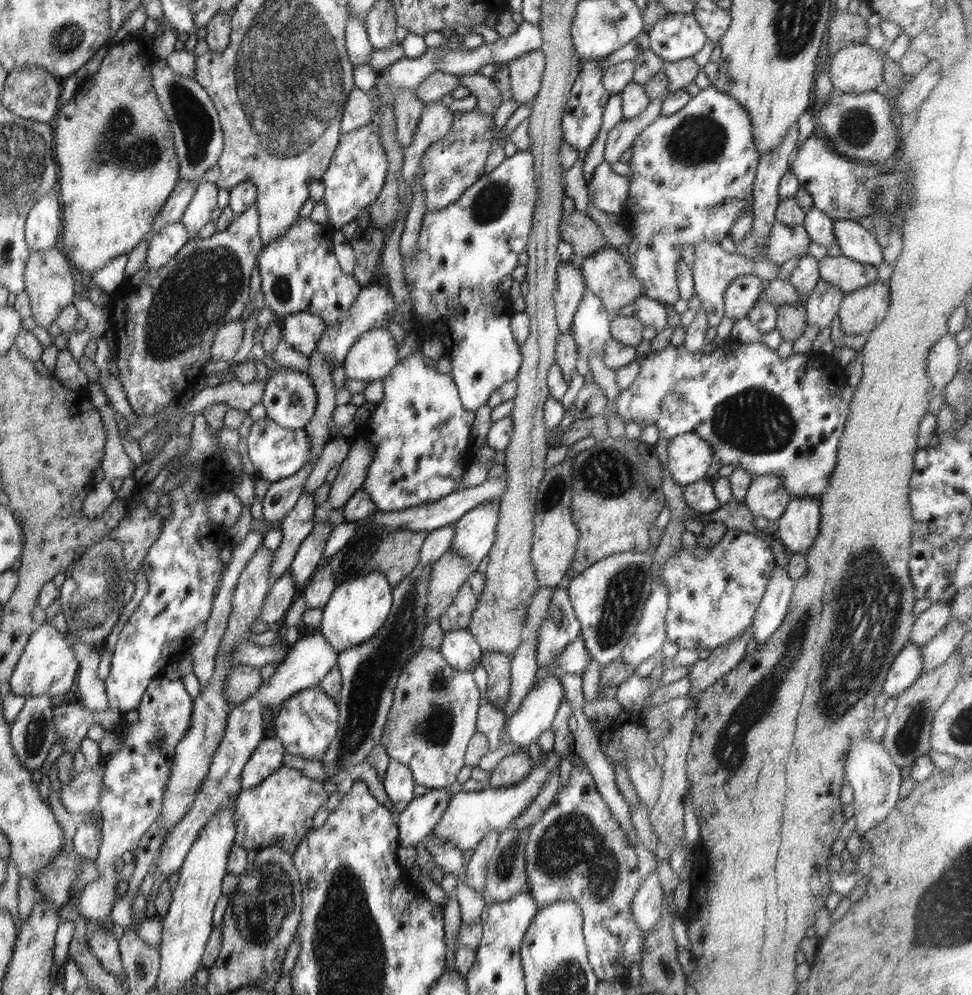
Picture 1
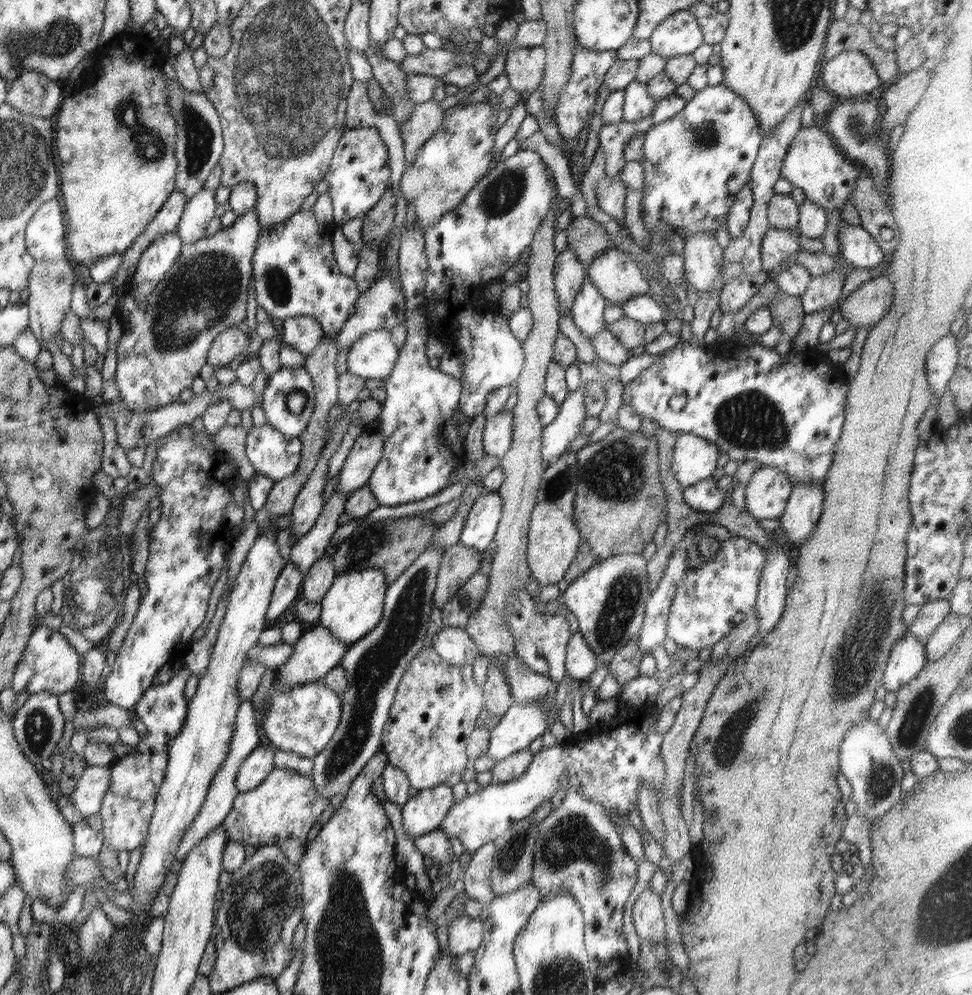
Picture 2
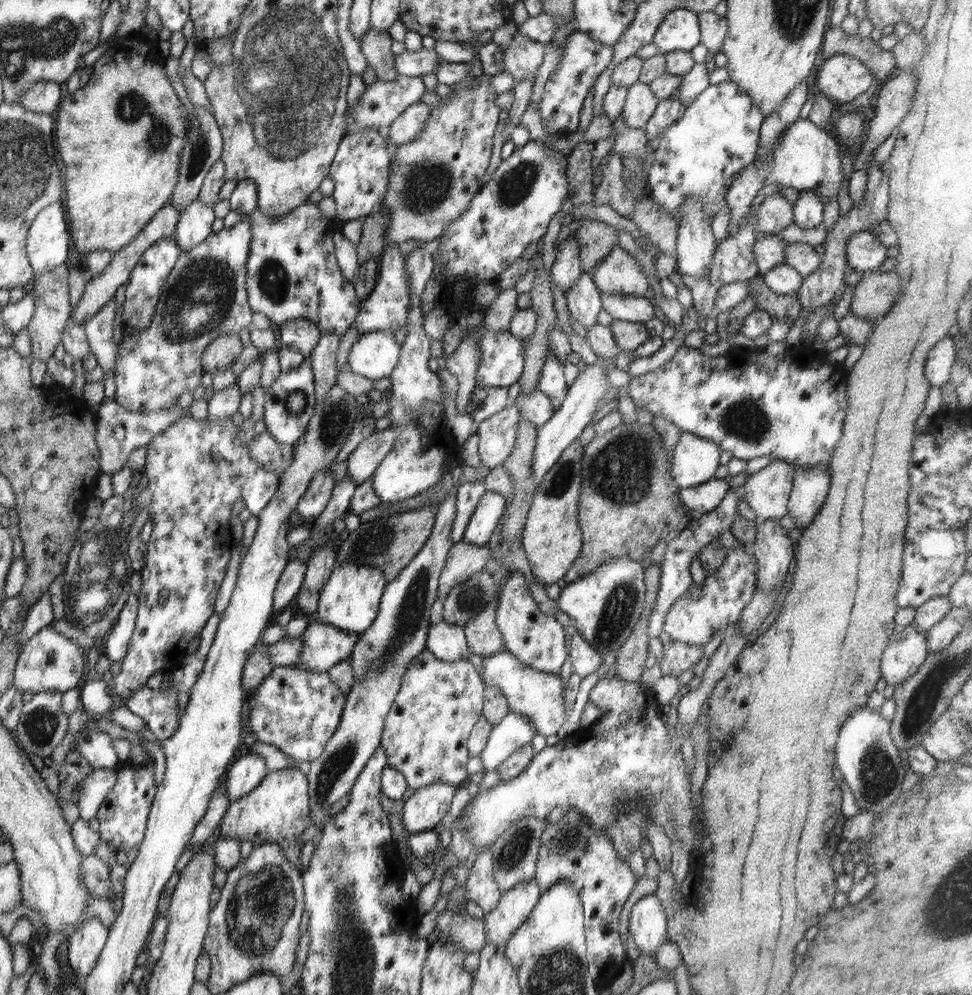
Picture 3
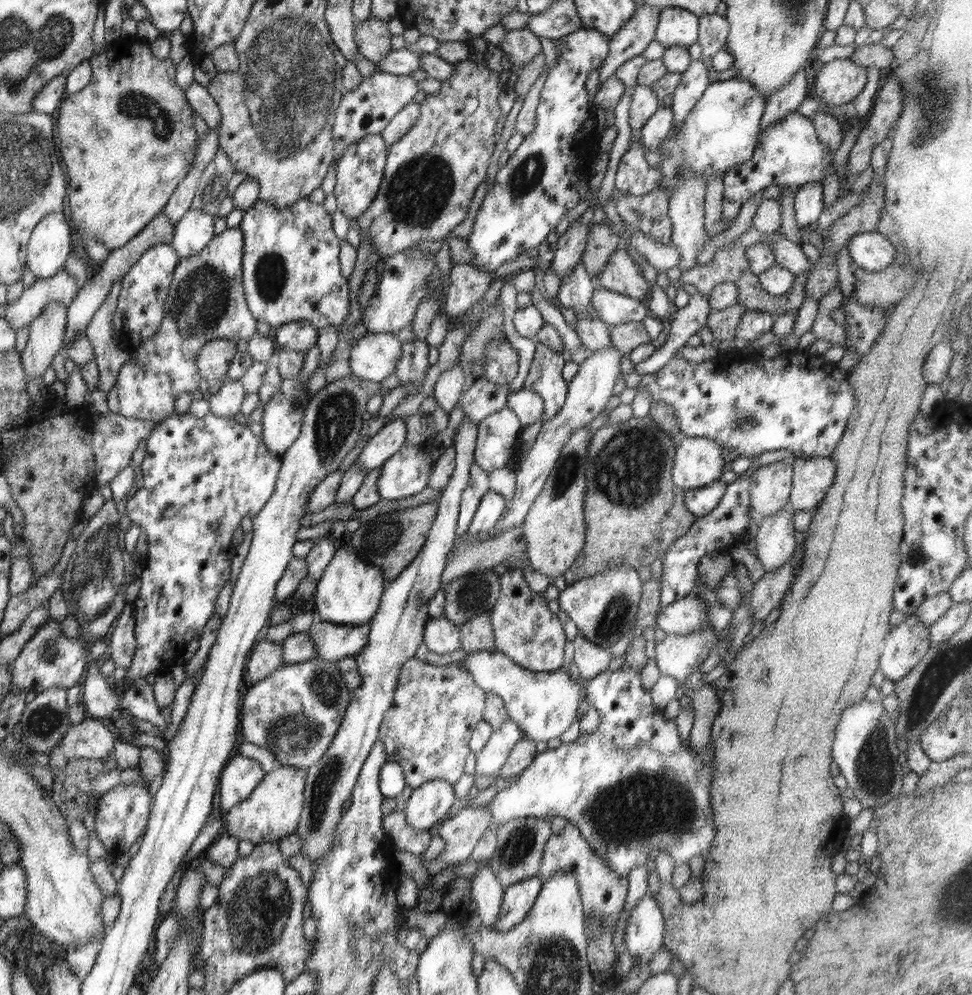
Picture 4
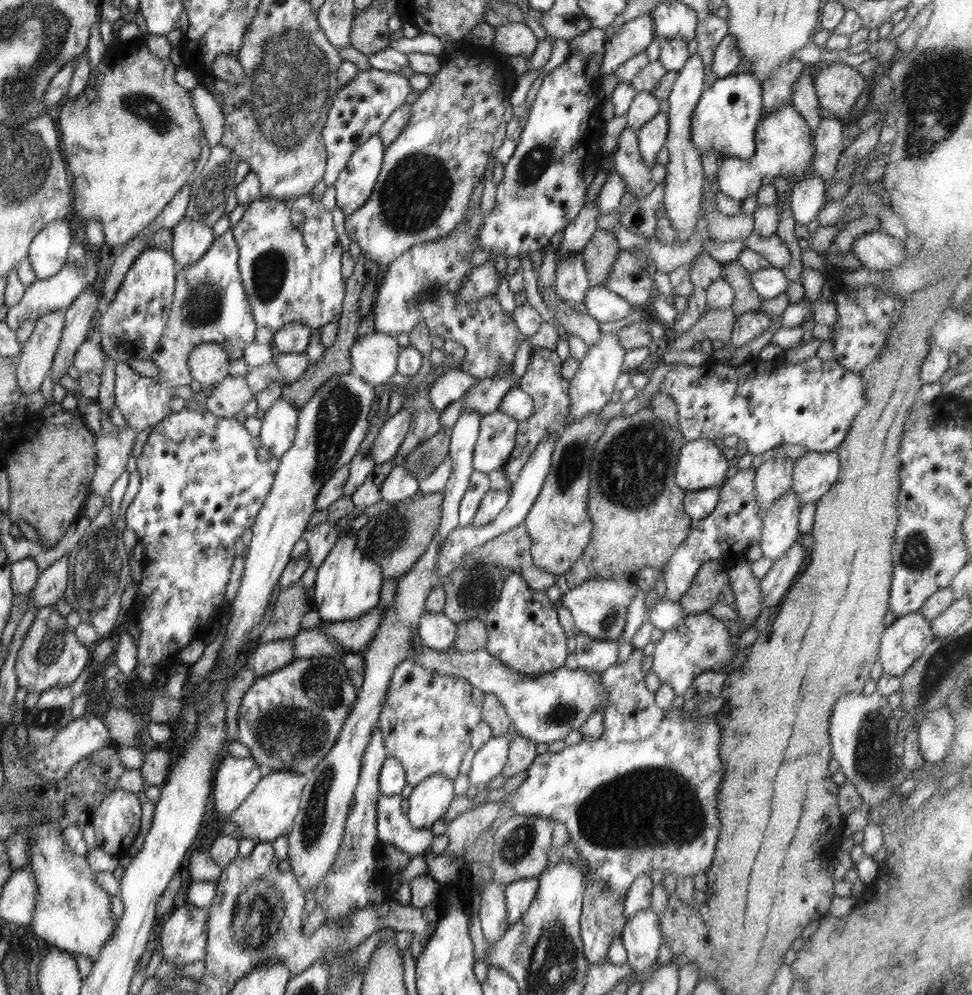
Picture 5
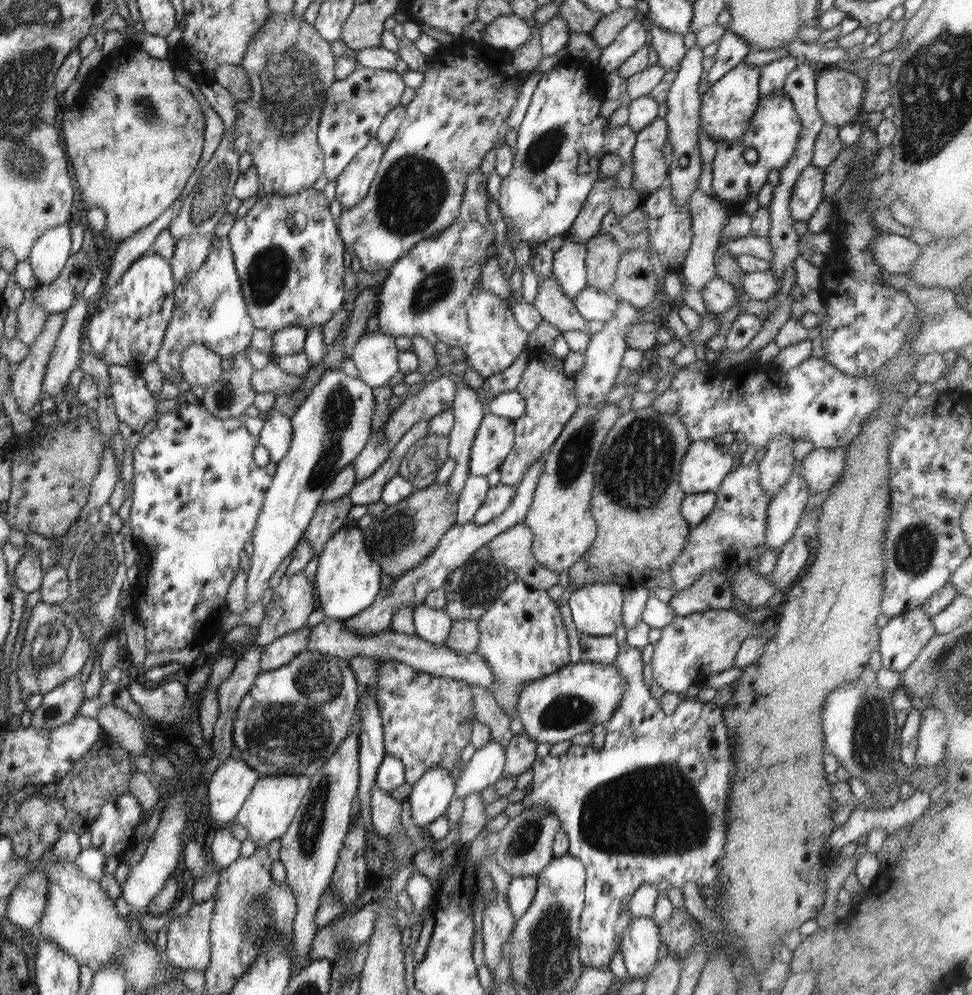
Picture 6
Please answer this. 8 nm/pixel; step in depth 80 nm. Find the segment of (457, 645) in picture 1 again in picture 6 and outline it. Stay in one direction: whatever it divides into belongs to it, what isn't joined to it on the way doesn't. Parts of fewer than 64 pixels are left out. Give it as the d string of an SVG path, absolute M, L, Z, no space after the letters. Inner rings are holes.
M424 603L413 608L415 634L432 644L444 645L448 638L453 620L447 610L436 610Z

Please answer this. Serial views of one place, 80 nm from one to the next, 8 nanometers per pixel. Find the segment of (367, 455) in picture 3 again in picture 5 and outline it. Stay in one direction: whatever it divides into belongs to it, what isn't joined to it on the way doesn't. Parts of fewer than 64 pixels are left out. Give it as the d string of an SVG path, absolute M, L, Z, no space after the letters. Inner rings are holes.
M410 410L396 411L390 413L389 417L368 450L368 455L376 462L376 465L394 459L410 429L410 421L412 421Z

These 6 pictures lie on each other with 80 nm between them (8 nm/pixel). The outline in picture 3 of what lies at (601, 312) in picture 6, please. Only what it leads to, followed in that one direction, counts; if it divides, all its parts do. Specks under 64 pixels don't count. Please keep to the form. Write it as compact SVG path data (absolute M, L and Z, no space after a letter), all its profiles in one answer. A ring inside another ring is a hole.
M601 292L602 306L610 313L613 320L624 320L646 323L648 320L660 316L656 306L646 297L629 297L610 295Z

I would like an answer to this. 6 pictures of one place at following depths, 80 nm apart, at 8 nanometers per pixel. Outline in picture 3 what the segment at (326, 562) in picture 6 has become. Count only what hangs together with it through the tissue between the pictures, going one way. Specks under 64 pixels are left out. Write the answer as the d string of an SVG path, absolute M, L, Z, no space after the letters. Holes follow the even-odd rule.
M354 561L337 562L330 573L330 578L319 590L315 619L342 629L344 632L362 636L376 618L387 582L384 573L379 568L360 566Z

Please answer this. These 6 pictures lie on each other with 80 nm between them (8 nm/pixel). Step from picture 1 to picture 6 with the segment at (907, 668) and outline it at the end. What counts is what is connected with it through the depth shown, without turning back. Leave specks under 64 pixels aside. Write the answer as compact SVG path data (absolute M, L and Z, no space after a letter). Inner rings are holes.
M921 607L893 616L879 632L882 666L902 673L936 633L931 616Z

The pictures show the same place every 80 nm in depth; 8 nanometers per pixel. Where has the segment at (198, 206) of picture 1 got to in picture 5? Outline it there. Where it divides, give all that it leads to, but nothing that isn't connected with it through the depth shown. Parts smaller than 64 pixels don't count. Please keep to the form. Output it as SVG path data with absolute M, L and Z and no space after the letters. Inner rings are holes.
M182 219L172 228L173 243L171 255L174 257L175 267L186 268L200 260L211 244L216 234L202 219Z

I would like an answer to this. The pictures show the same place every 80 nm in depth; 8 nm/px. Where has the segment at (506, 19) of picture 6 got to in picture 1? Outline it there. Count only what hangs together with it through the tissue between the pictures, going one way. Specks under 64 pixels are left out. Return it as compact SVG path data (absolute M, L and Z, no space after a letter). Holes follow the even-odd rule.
M536 50L518 56L508 62L510 71L510 88L513 98L518 103L530 104L537 96L541 87L543 72L545 70L545 56L541 50Z

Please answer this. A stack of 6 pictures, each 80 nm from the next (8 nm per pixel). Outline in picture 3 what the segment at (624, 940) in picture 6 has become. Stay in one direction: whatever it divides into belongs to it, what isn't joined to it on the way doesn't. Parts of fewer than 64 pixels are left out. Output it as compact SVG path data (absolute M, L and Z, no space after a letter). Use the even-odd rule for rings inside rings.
M655 894L642 897L632 907L628 931L634 937L640 955L652 955L667 941L667 917Z

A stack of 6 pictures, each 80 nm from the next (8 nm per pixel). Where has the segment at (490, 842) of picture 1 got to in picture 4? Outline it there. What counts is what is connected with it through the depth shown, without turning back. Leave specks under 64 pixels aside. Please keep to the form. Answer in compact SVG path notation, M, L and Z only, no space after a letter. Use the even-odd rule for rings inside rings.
M486 862L478 867L476 876L469 879L473 906L477 908L482 925L492 929L500 915L505 888L497 880L492 867L488 867Z

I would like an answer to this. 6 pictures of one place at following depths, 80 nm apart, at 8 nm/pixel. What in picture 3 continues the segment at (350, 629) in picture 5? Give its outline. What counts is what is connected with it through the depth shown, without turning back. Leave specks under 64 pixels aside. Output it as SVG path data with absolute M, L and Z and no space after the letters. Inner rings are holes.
M313 619L301 634L303 642L301 657L294 665L309 671L328 671L335 664L348 660L359 637L357 634L344 632L335 626Z

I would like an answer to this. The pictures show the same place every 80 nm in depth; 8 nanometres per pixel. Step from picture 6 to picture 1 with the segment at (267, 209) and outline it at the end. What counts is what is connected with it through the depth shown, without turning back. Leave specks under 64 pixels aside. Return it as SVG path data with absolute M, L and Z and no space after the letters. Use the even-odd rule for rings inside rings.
M300 217L274 242L265 244L258 255L258 270L262 278L264 304L278 316L306 312L319 316L326 326L339 322L340 317L354 304L361 284L346 274L336 260L331 239L335 229Z

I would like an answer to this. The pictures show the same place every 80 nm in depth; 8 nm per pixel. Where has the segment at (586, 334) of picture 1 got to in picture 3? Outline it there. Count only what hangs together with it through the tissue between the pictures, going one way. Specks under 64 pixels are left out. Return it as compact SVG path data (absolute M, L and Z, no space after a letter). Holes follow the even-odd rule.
M591 273L580 275L573 287L565 292L566 304L572 316L586 328L597 323L598 312L603 309L601 290Z

